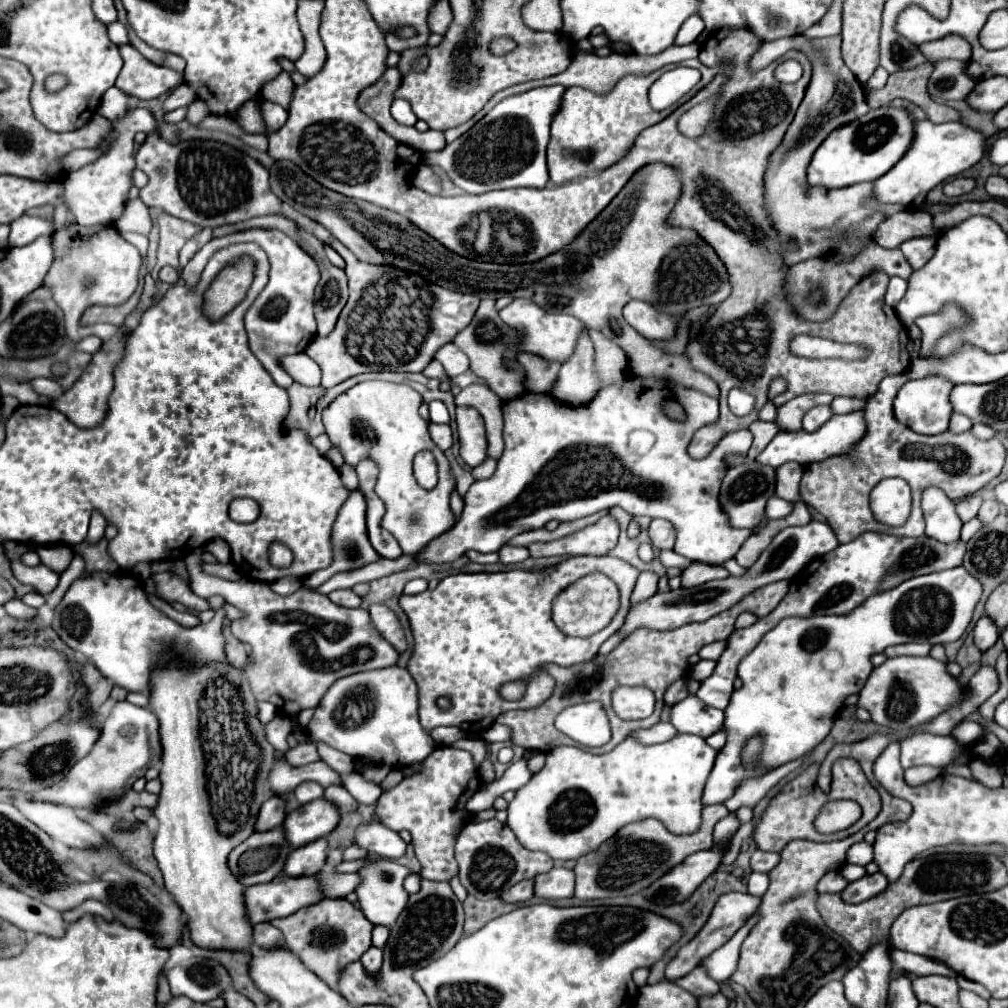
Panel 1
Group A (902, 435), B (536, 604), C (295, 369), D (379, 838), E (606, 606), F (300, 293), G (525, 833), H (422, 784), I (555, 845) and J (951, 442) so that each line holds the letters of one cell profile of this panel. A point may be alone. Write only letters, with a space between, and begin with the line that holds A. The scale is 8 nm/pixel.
A J
B
C
D
E
F
G I
H

